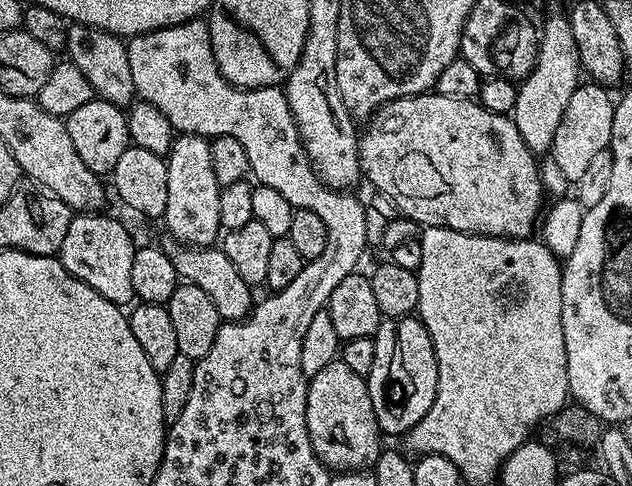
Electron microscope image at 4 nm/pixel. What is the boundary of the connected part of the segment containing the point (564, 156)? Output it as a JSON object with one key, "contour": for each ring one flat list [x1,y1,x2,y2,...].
{"contour":[[582,82,570,94,570,103,562,113,562,122,558,122,558,130,554,130,554,142,550,159,556,168,568,179,575,182,582,178,582,173,601,150,609,150,614,130,614,110,616,105,613,97,608,97,609,89,595,82]]}

